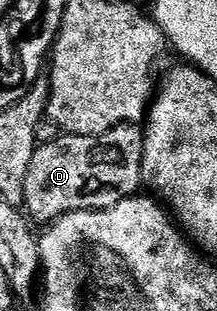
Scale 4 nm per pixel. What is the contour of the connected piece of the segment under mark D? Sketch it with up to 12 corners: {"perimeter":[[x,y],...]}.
{"perimeter":[[145,129],[39,145],[23,207],[37,225],[142,188]]}

